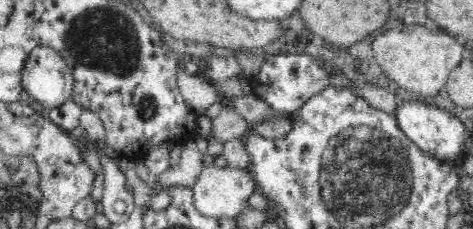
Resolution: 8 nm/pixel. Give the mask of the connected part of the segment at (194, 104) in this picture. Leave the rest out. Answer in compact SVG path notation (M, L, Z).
M181 68L178 73L178 87L183 100L191 111L201 114L215 102L223 103L216 87L210 85L201 75L190 75Z

